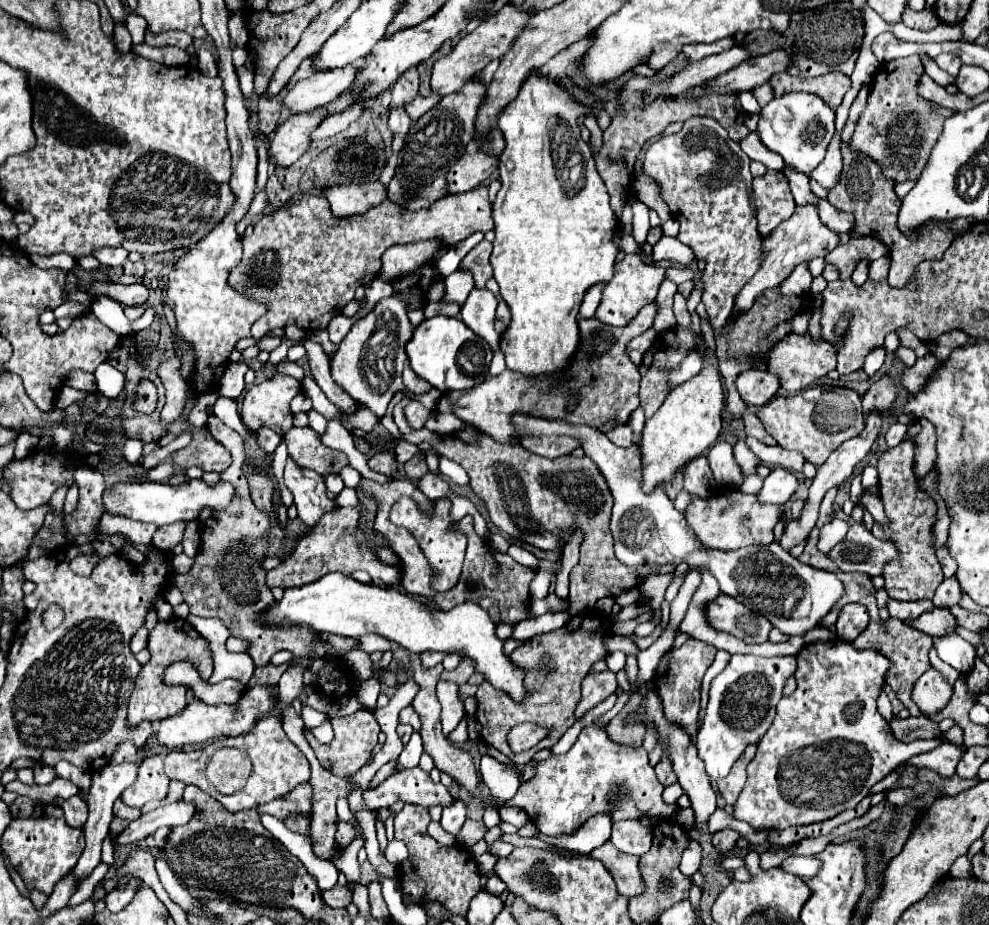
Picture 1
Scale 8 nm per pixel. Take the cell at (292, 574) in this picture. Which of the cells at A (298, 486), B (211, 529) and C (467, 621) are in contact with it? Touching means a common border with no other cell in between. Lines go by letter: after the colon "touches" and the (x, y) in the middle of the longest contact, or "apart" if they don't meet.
A: touches (322, 515)
B: touches (265, 581)
C: touches (318, 579)

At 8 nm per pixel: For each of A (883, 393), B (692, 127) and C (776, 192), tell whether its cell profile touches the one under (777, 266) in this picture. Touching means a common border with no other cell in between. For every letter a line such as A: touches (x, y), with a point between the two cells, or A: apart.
A: apart
B: touches (752, 276)
C: touches (781, 222)

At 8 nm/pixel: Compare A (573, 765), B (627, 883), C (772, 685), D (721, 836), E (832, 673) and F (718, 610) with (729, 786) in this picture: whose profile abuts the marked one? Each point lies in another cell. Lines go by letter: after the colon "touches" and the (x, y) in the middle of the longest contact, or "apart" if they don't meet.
A: apart
B: apart
C: touches (736, 760)
D: apart
E: touches (746, 774)
F: apart

